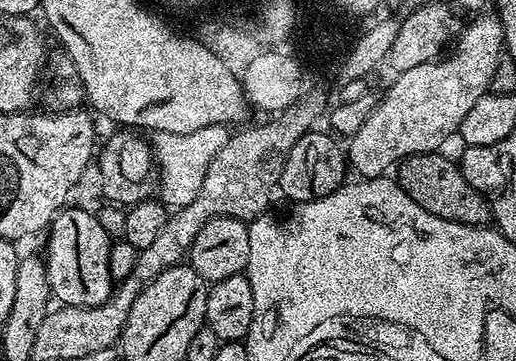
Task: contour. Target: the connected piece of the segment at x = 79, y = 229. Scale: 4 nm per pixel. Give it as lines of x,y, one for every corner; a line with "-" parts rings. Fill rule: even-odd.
74,206
63,208
50,223
45,238
50,293
61,305
100,306
109,300
116,285
116,278
110,275
112,239
100,228
97,213

